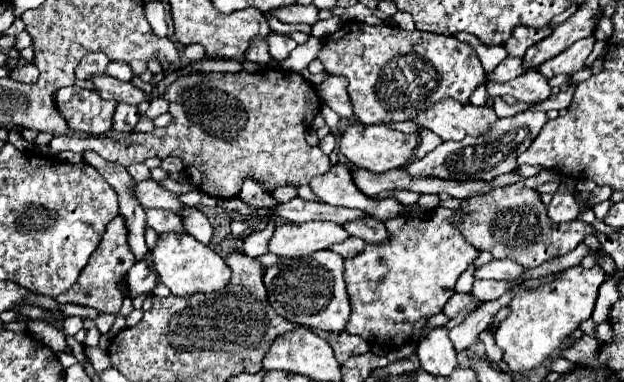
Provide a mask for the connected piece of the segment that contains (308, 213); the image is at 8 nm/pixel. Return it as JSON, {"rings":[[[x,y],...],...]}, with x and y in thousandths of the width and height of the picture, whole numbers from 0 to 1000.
{"rings":[[[478,513],[458,534],[446,534],[442,555],[449,571],[455,571],[462,581],[529,579],[551,586],[558,576],[583,565],[580,550],[522,539],[519,529],[490,529]]]}

